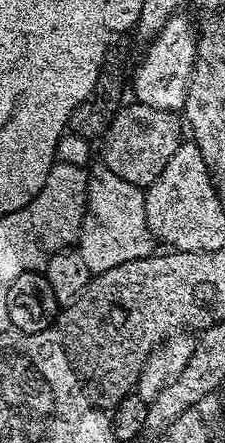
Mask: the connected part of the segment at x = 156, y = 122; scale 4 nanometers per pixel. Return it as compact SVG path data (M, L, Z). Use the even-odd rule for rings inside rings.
M134 101L133 106L129 105L122 105L105 130L100 143L102 146L99 158L106 168L127 180L128 184L148 188L157 179L159 172L167 168L167 160L171 160L171 156L175 156L175 152L180 148L183 141L183 122L171 110L151 108L138 101Z

